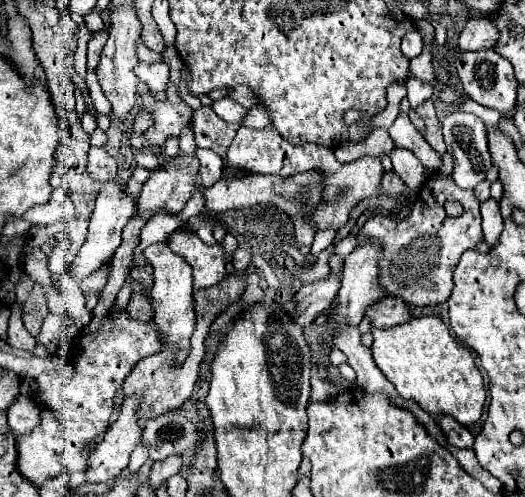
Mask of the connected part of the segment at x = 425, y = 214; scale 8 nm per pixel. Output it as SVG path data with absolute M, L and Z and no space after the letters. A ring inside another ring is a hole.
M433 173L425 179L423 187L417 193L417 199L405 219L393 219L393 217L381 217L373 215L367 219L363 229L359 231L359 245L367 241L367 237L379 239L385 243L385 257L381 261L381 287L385 289L387 297L399 297L407 305L437 305L449 299L449 293L453 289L453 269L459 261L459 257L467 249L475 249L477 243L483 241L481 231L481 213L479 213L479 199L469 189L459 189L451 175L443 177L439 173ZM445 201L459 201L463 205L463 213L459 217L447 217L445 215Z

